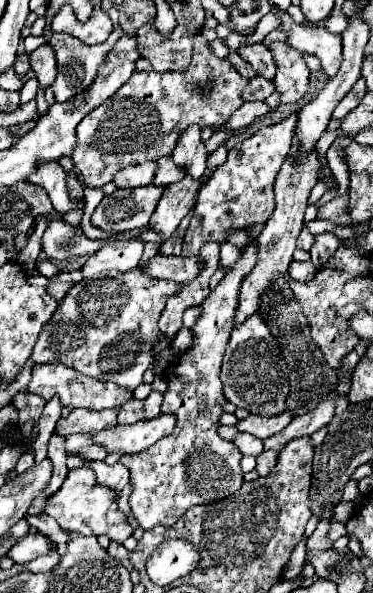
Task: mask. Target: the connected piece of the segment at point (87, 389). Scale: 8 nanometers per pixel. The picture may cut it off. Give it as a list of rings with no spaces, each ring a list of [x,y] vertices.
[[[49,362],[49,364],[35,364],[31,384],[23,388],[23,392],[31,392],[41,396],[45,402],[49,402],[53,396],[59,396],[61,406],[67,406],[71,410],[75,408],[87,408],[87,410],[103,410],[103,408],[115,408],[125,404],[133,398],[133,390],[121,390],[121,386],[113,382],[101,382],[97,378],[89,378],[61,362]]]

